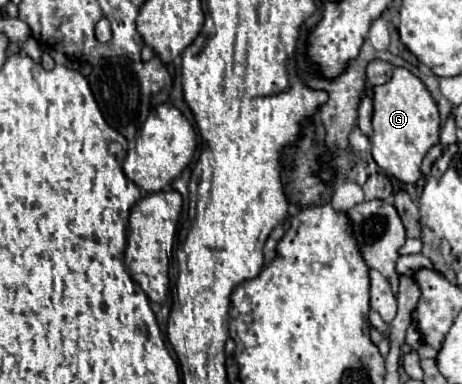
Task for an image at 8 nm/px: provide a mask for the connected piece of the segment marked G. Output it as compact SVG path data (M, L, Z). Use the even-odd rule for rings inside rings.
M395 67L391 81L373 87L373 135L370 137L375 163L401 183L415 183L421 177L421 161L425 153L439 141L439 111L437 105L421 83L405 67Z

